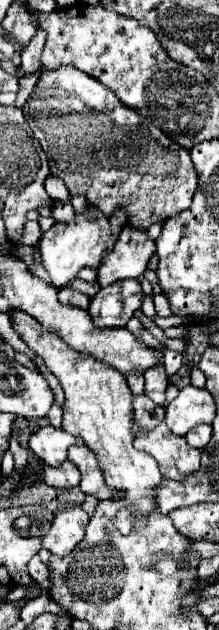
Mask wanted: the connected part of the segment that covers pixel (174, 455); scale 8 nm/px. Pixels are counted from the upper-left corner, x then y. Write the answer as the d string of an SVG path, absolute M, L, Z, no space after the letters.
M165 423L155 427L155 431L149 431L147 435L139 435L135 439L135 447L139 451L145 451L159 463L163 479L183 481L199 471L201 451L187 447L185 437L173 435Z

